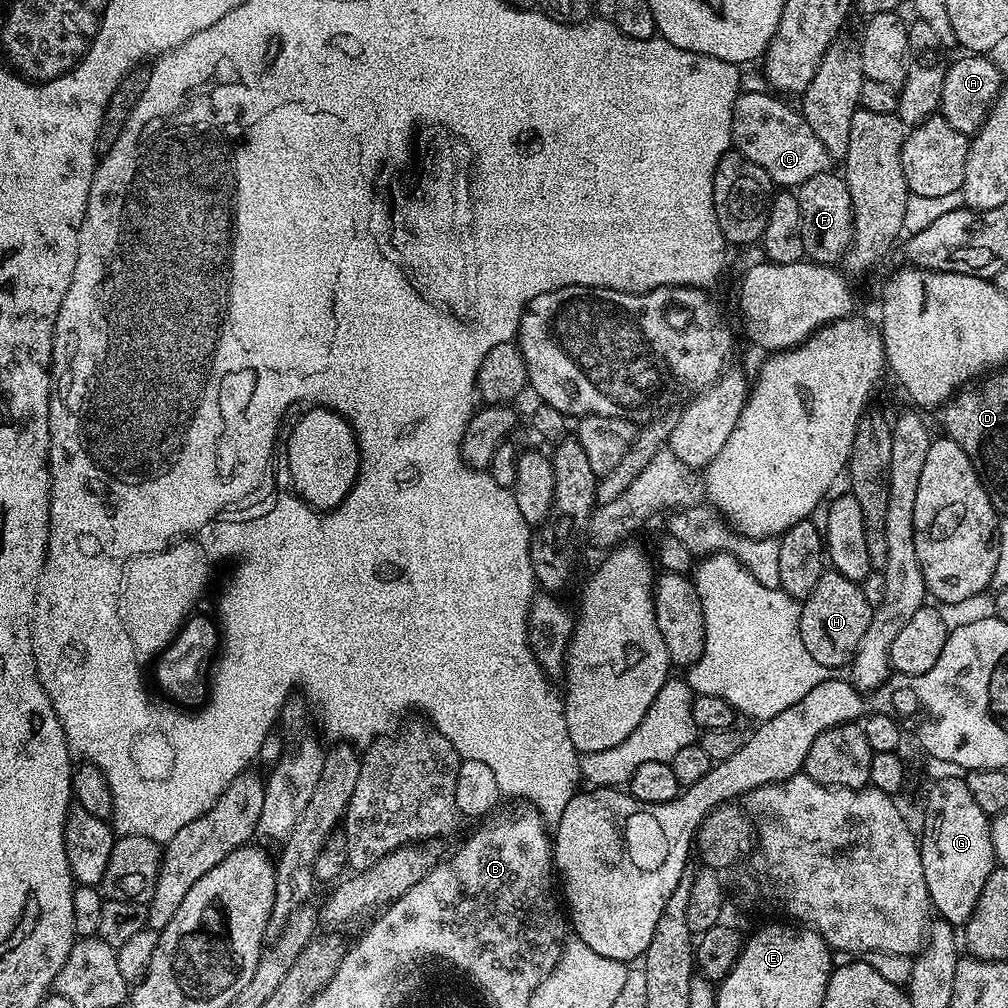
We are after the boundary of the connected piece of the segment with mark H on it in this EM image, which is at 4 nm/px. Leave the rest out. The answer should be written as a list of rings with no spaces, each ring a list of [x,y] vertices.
[[[826,570],[818,578],[818,586],[814,586],[812,593],[804,597],[800,605],[802,646],[806,646],[814,662],[829,670],[836,670],[843,664],[844,667],[851,665],[858,644],[862,642],[862,634],[866,634],[866,626],[870,626],[873,611],[857,581]]]

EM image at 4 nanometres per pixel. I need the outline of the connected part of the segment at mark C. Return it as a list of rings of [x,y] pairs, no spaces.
[[[768,90],[760,93],[741,92],[734,102],[732,143],[735,151],[741,152],[750,158],[750,162],[762,166],[762,170],[770,174],[773,185],[792,190],[814,178],[814,174],[829,171],[830,157],[826,146],[818,142],[814,130],[806,126],[804,115],[784,100],[787,99]]]

